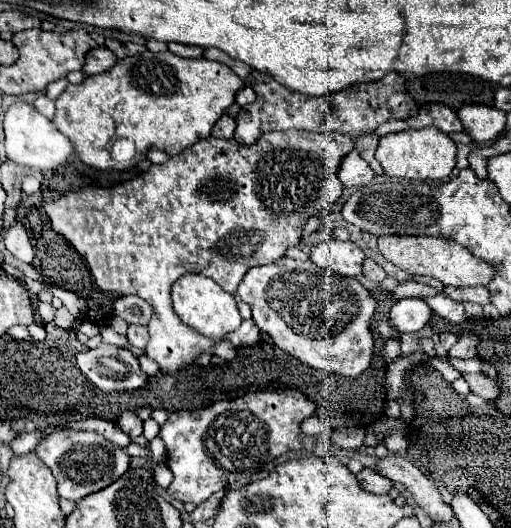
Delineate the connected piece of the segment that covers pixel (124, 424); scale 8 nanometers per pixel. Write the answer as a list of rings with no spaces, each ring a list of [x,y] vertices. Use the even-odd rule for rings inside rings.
[[[125,410],[125,412],[121,412],[121,416],[119,416],[119,422],[117,422],[121,428],[123,428],[123,432],[125,434],[129,434],[133,440],[143,432],[143,422],[139,420],[139,416],[135,414],[135,412],[131,412],[131,410]]]

